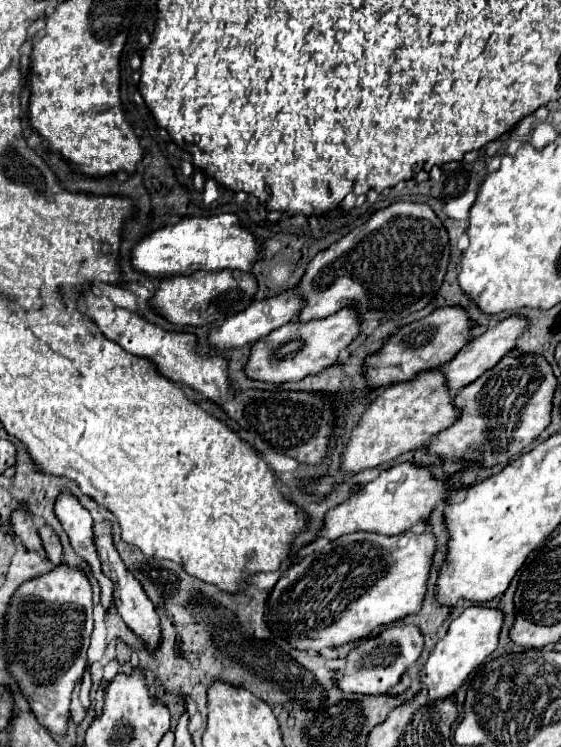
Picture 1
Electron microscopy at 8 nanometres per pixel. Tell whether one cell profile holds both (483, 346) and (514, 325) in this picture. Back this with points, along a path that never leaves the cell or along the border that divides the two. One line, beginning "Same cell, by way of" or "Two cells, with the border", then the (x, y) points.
Same cell, by way of (486, 342)

